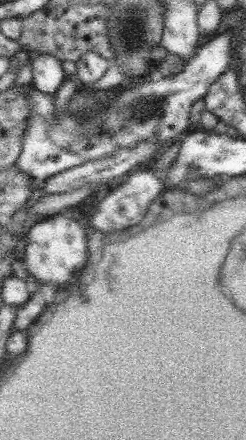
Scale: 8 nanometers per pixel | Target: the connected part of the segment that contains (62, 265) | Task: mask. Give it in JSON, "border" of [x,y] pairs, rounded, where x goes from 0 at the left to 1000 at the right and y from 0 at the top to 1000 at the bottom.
{"border":[[[224,486],[150,505],[93,541],[93,598],[114,623],[142,627],[159,652],[179,643],[220,643],[236,659],[268,655],[280,643],[321,634],[354,595],[354,536],[313,500],[256,486]]]}

